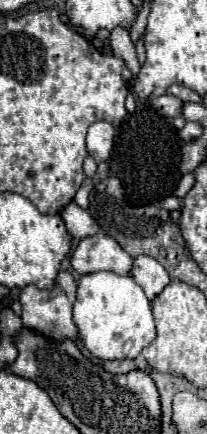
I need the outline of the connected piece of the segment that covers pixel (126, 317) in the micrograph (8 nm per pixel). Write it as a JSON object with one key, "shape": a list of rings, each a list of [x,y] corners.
{"shape":[[[112,272],[86,274],[80,278],[74,302],[74,322],[84,346],[100,360],[134,360],[142,348],[156,338],[154,316],[144,290],[132,276],[118,276]]]}

